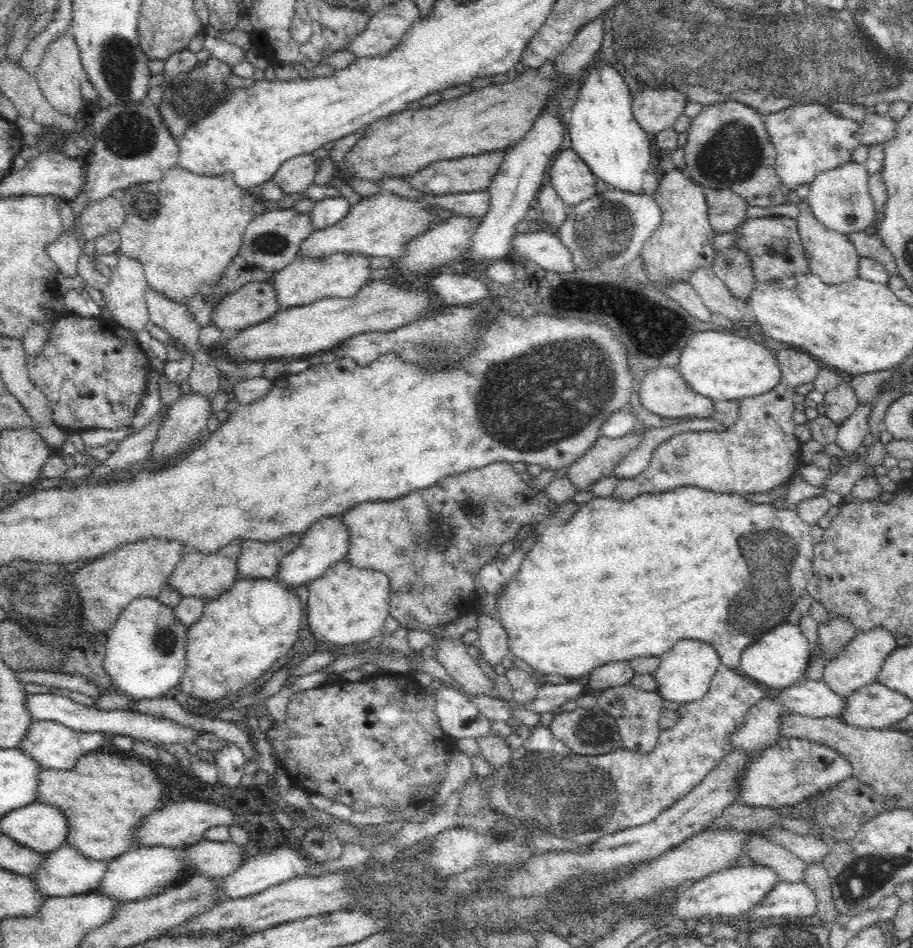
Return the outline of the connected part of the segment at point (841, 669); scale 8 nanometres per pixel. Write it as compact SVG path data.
M876 627L875 629L858 633L848 642L844 652L838 654L834 660L827 663L823 668L823 680L836 693L847 697L849 694L854 693L855 690L879 680L883 662L896 647L894 633L884 629L884 627Z

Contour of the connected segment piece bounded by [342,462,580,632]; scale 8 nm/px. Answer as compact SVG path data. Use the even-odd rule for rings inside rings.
M494 462L493 464L488 464L480 469L471 469L461 474L444 477L436 482L436 484L430 486L430 488L412 490L412 492L409 492L402 498L394 498L388 501L368 501L352 506L342 514L343 524L348 526L349 529L348 552L346 552L345 558L355 567L380 570L388 575L391 590L389 598L390 608L388 608L389 614L396 618L400 627L402 626L407 629L418 630L421 632L427 630L429 632L430 627L445 625L458 617L460 613L464 613L472 608L474 605L473 599L477 595L475 590L475 580L480 569L482 569L483 566L486 566L488 562L492 562L498 549L504 543L514 541L517 538L519 530L523 526L530 525L532 529L536 531L536 536L540 538L546 531L546 528L552 526L562 527L564 524L571 522L571 519L573 518L572 514L576 514L578 508L580 508L580 503L576 504L572 501L556 503L550 500L550 497L548 497L545 490L541 491L540 489L536 489L522 480L520 474L517 474L514 471L512 464L508 462Z

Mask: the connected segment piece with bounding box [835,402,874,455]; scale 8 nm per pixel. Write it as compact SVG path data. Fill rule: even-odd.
M871 402L859 404L856 411L840 423L835 443L838 444L847 455L856 453L858 446L862 445L866 434L869 434L869 419L874 406Z

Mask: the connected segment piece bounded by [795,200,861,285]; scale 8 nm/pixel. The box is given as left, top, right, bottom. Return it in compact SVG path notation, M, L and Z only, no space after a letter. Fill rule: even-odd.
M806 200L800 201L797 205L800 212L795 221L809 262L810 272L816 274L828 285L854 282L855 278L859 277L858 262L861 257L854 243L845 234L824 227L824 224L816 219Z

